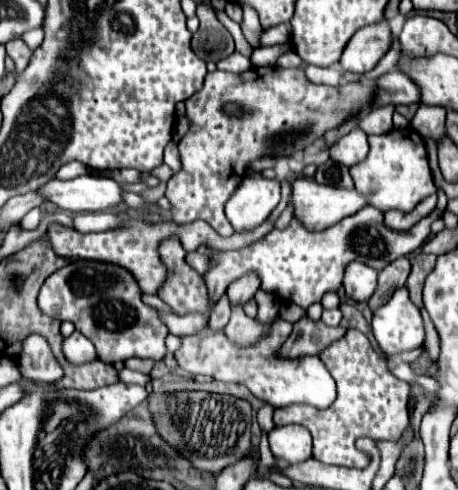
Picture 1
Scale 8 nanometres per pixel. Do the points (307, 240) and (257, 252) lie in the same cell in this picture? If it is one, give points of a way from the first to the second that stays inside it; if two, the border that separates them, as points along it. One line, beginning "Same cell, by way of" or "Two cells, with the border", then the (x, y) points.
Same cell, by way of (300, 245)

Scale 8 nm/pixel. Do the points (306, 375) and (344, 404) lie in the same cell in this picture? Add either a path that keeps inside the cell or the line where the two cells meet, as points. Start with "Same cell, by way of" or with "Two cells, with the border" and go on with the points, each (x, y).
Two cells, with the border (274, 408), (305, 404), (317, 409), (326, 409), (335, 402), (338, 395), (338, 392), (336, 392), (336, 381), (331, 373), (329, 373), (320, 356)

